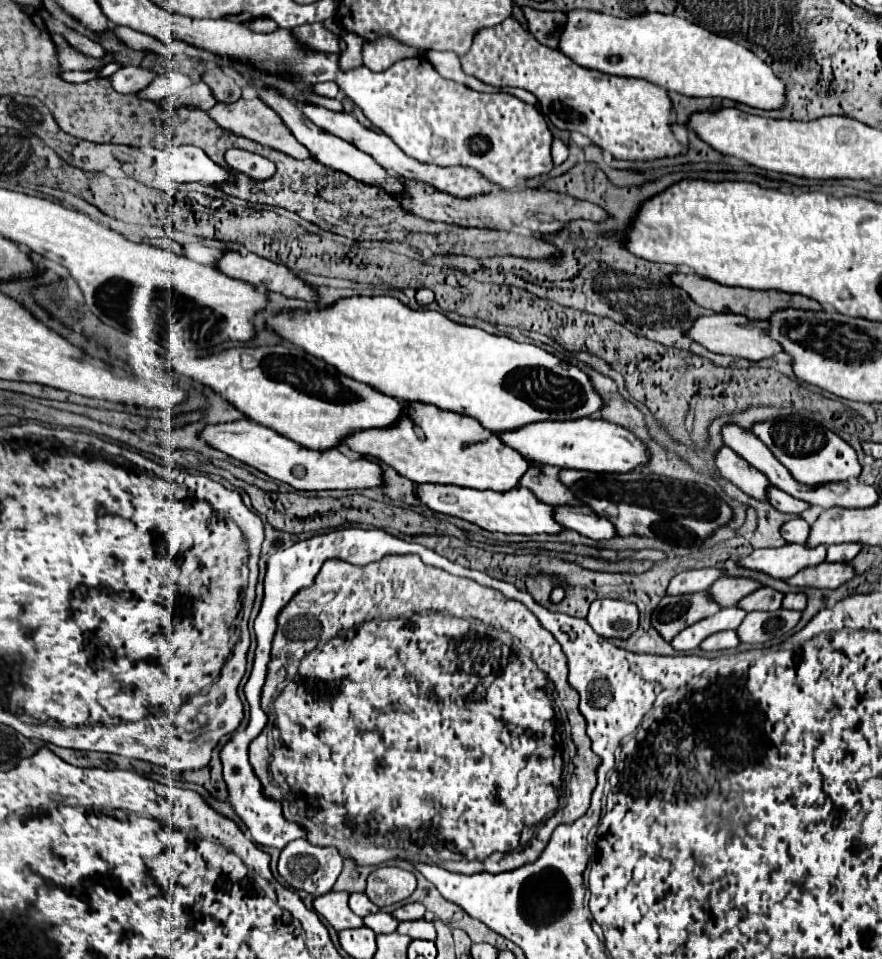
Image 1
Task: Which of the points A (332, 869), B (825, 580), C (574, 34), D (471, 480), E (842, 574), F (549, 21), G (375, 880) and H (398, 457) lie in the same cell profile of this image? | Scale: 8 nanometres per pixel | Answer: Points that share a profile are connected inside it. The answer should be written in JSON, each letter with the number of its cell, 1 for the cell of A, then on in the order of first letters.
{"A":1,"B":2,"C":3,"D":4,"E":2,"F":5,"G":6,"H":4}

